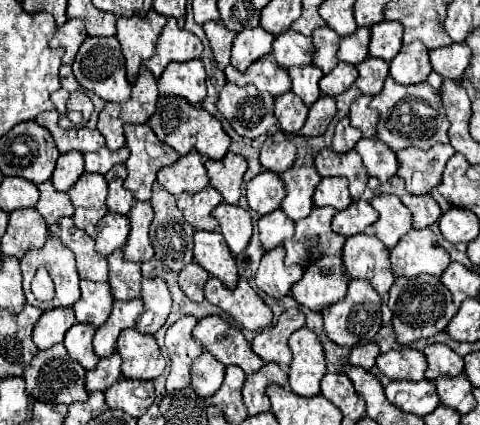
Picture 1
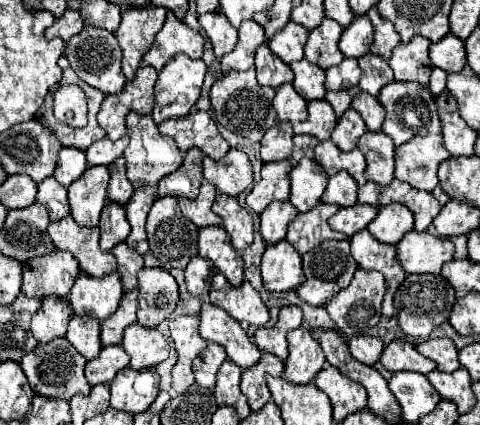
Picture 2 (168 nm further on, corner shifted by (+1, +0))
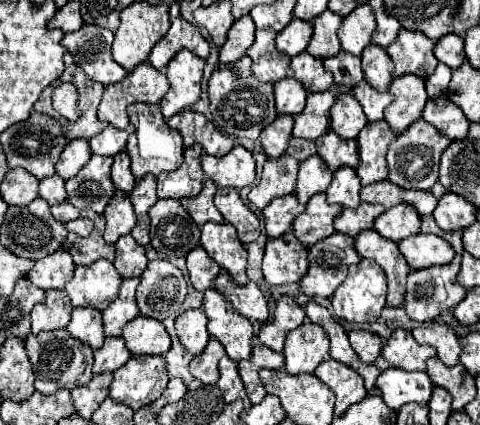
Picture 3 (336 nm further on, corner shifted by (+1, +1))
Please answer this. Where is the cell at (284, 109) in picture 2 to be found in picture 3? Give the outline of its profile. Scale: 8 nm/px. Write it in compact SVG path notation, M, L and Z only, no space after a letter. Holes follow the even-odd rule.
M283 79L275 83L275 107L279 115L297 115L305 107L307 91L295 79Z

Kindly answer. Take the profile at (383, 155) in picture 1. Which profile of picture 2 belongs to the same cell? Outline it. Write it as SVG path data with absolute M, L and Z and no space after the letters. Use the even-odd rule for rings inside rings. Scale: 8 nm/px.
M365 132L359 140L359 150L367 160L365 178L379 186L389 186L393 180L393 142L383 132Z

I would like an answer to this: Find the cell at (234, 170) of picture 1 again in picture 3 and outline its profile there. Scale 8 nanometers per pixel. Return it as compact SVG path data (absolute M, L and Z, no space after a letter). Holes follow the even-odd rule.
M235 145L227 155L219 159L203 155L201 165L203 173L213 179L217 187L243 189L255 181L255 159L241 145Z

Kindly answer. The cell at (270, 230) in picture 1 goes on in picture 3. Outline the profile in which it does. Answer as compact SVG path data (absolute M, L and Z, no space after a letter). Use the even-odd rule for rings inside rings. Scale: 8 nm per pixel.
M285 195L279 199L273 199L265 209L263 209L263 221L265 221L265 231L269 239L277 239L283 233L291 229L293 219L305 209L305 205L299 205L299 201L293 195Z

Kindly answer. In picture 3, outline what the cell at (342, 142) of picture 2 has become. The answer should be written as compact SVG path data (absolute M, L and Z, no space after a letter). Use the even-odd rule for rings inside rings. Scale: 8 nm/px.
M351 93L335 101L335 105L331 107L329 125L341 139L357 139L359 131L367 125L365 113L361 105L351 97Z

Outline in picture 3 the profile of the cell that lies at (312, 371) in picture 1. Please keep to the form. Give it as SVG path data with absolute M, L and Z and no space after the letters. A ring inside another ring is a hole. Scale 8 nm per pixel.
M303 323L287 335L283 355L289 375L313 373L313 369L329 357L329 339L319 325Z

